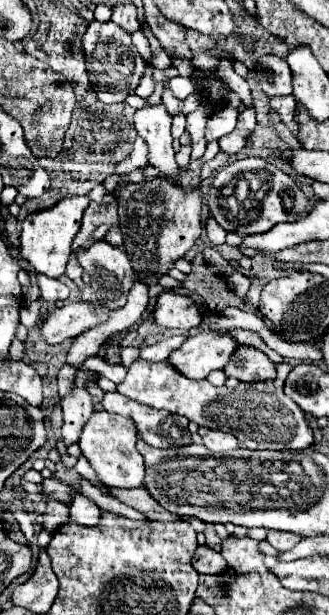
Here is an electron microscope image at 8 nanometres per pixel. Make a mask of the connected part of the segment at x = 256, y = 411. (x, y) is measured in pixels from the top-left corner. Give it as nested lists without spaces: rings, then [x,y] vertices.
[[[139,358],[131,364],[127,378],[121,384],[117,384],[117,392],[151,408],[181,414],[199,426],[229,430],[237,436],[241,448],[303,450],[313,444],[313,432],[309,430],[309,426],[305,426],[303,410],[283,394],[285,376],[291,372],[293,366],[287,360],[283,360],[275,362],[275,368],[277,368],[277,380],[263,380],[253,384],[243,382],[243,388],[229,390],[227,386],[217,388],[207,380],[191,380],[183,376],[167,360],[147,362]]]

